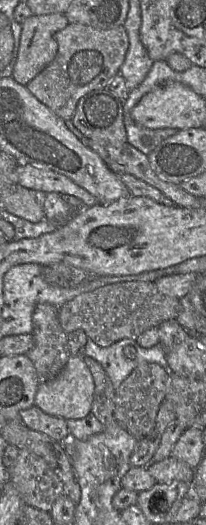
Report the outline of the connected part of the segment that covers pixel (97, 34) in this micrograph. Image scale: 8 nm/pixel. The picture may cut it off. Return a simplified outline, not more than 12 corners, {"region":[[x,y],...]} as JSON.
{"region":[[71,23],[26,87],[69,121],[107,87],[128,50],[122,25]]}

